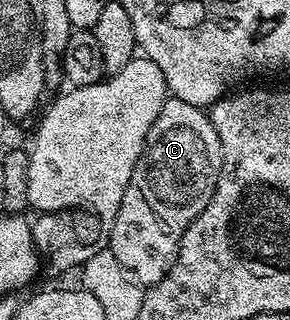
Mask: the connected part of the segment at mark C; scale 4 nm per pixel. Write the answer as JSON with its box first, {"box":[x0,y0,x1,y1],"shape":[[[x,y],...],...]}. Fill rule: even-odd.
{"box":[109,97,222,287],"shape":[[[176,97],[165,102],[161,107],[161,115],[157,115],[153,127],[149,127],[145,147],[137,159],[137,167],[133,167],[133,175],[129,179],[129,187],[125,187],[121,207],[109,225],[109,248],[121,266],[131,271],[142,286],[150,287],[161,283],[161,279],[165,279],[165,275],[173,267],[179,244],[189,223],[193,223],[193,219],[197,219],[197,215],[205,211],[209,199],[213,199],[213,191],[221,175],[222,162],[221,139],[217,139],[217,131],[210,116],[200,106],[190,105]],[[155,175],[163,175],[163,185],[155,183]]]}

